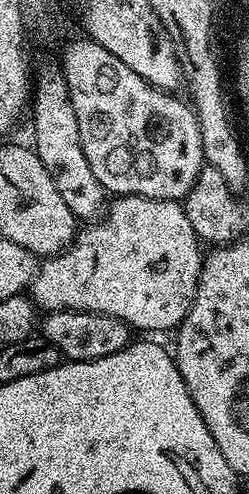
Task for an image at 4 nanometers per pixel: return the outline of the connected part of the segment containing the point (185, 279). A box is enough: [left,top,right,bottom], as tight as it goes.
[30,196,202,334]

